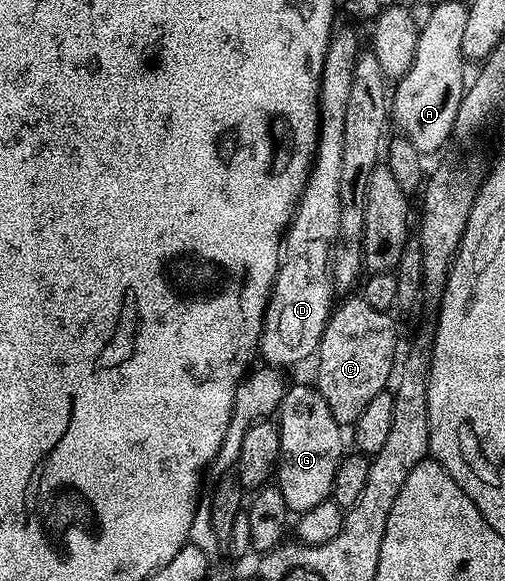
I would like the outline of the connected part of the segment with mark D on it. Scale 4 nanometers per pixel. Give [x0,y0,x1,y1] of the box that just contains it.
[258,26,361,368]

